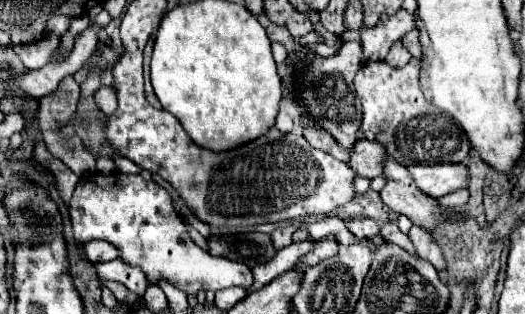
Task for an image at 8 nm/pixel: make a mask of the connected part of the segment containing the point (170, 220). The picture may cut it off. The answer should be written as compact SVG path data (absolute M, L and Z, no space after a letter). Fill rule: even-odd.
M97 175L89 181L81 181L79 189L75 189L69 205L69 215L73 227L73 234L77 243L85 243L89 239L105 239L111 245L117 247L119 259L131 267L139 267L145 277L147 285L159 285L163 279L175 285L177 289L185 291L187 295L197 295L199 291L219 291L225 287L251 287L253 273L247 265L225 259L225 257L213 257L207 251L199 249L181 221L181 217L173 209L171 195L157 183L141 179L141 175Z

